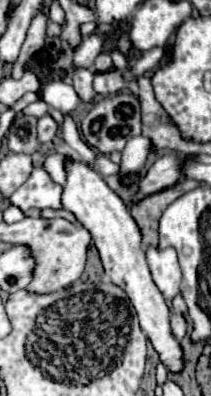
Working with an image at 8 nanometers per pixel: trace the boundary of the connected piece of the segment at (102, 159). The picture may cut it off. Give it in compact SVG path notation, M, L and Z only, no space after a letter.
M98 152L96 154L96 162L94 166L98 168L98 172L102 172L102 176L110 176L110 174L118 174L118 164L114 164L106 154Z

